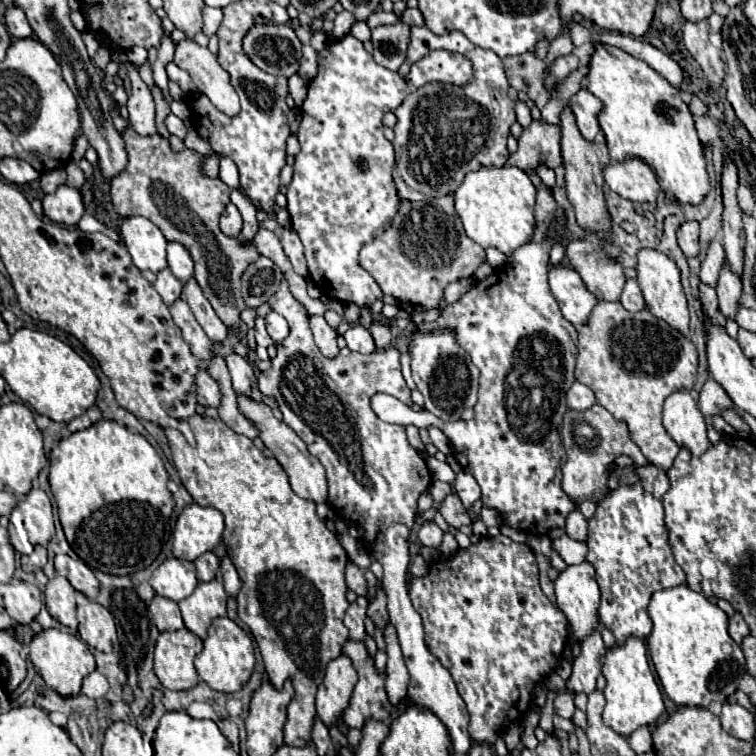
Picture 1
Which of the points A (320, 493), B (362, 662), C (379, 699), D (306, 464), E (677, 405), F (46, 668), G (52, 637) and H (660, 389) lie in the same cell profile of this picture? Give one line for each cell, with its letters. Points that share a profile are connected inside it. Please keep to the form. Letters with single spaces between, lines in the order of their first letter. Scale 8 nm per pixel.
A D
B C
E
F G
H

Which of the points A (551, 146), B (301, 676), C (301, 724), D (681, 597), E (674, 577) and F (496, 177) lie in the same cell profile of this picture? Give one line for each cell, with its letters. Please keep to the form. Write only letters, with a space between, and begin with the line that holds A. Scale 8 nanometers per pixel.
A
B C
D
E
F

